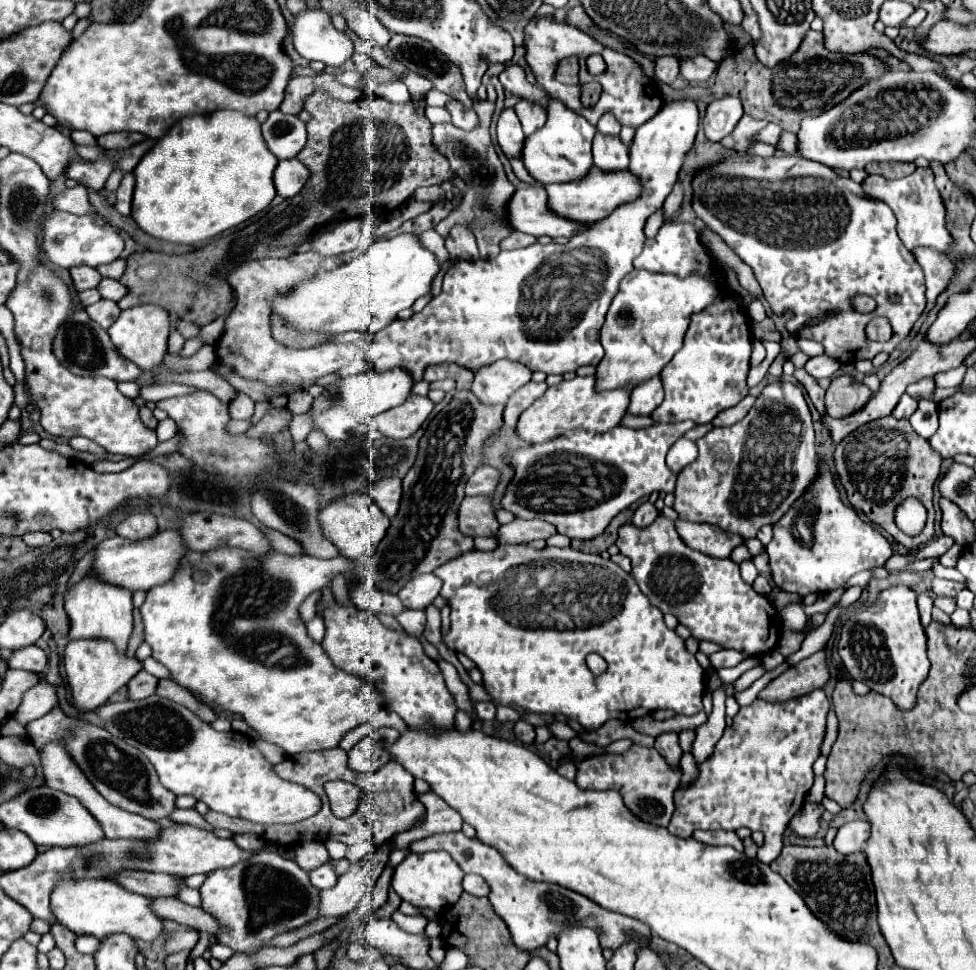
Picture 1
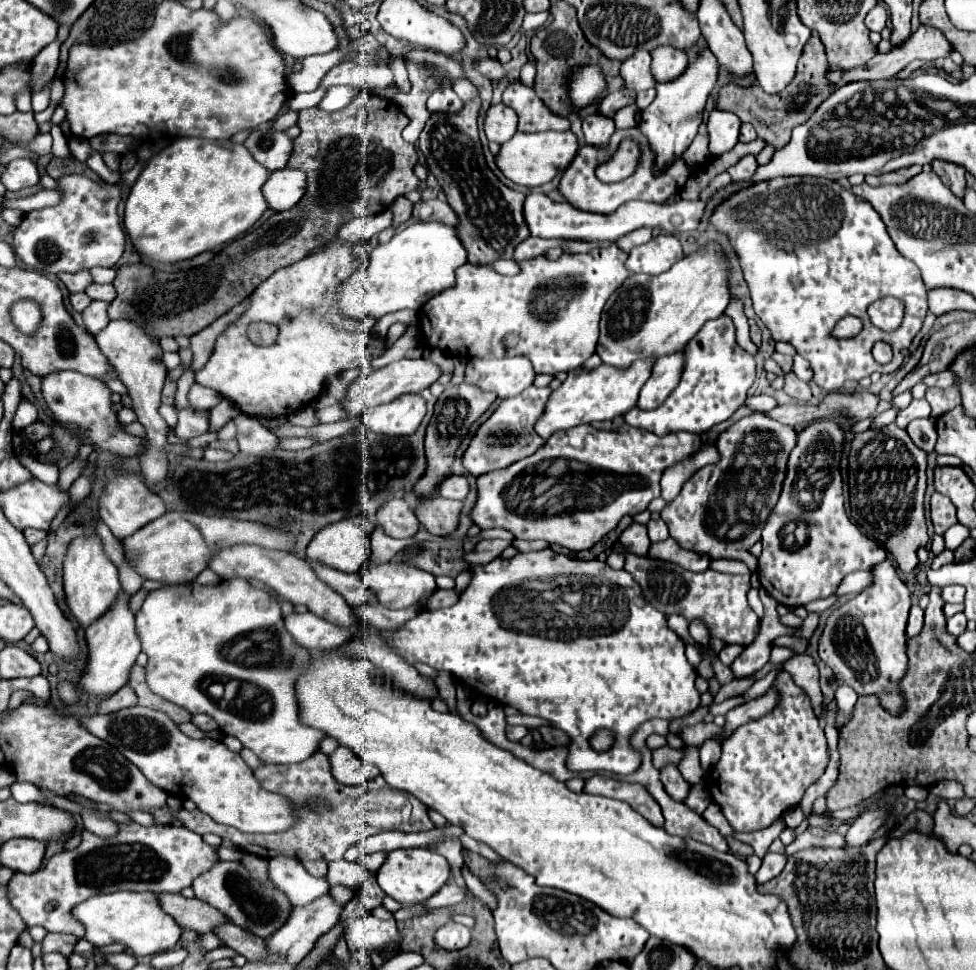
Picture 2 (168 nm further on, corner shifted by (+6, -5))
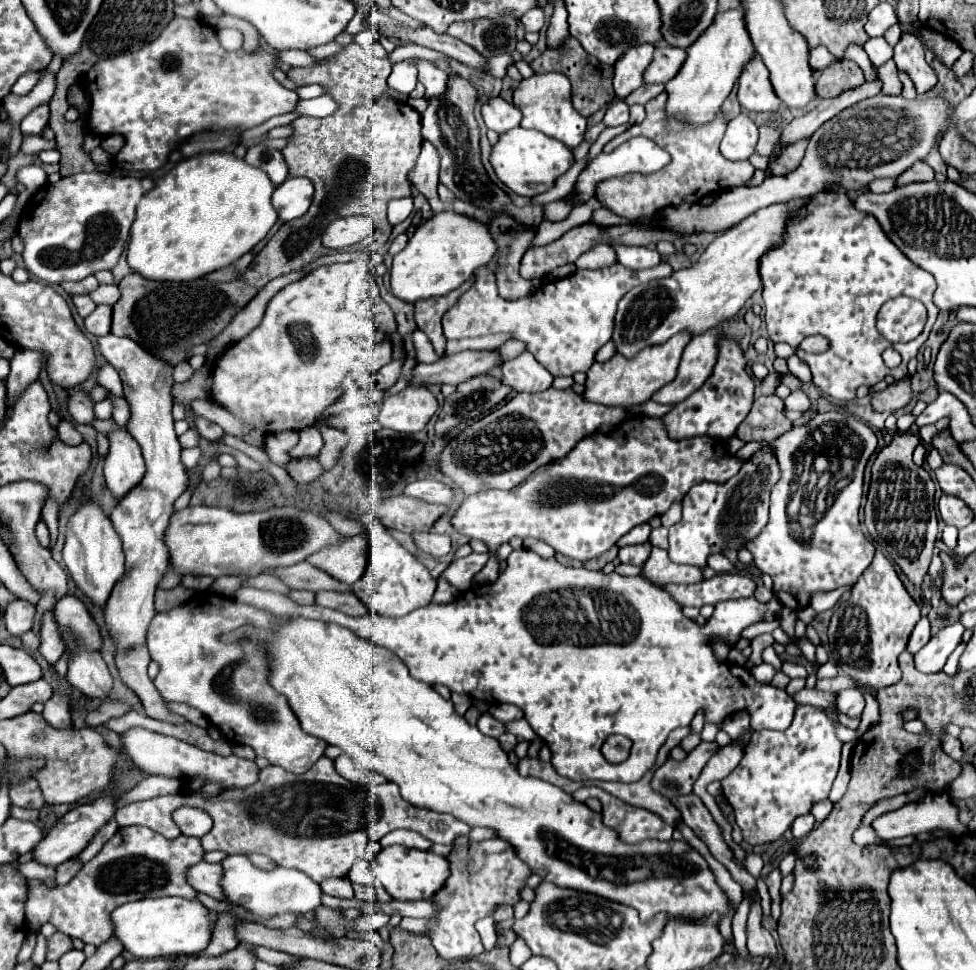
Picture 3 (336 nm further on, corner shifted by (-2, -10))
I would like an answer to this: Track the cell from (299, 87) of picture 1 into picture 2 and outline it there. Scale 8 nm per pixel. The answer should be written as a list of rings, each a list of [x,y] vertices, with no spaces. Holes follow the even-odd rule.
[[[286,111],[284,115],[280,115],[274,121],[274,129],[288,129],[288,127],[296,125],[296,119],[298,119],[298,113],[296,111]]]

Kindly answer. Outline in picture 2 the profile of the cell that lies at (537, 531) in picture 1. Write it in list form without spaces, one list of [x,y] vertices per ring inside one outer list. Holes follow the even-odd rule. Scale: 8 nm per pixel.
[[[486,539],[486,541],[476,543],[472,553],[464,553],[464,559],[470,567],[484,565],[484,563],[490,563],[490,559],[496,559],[510,545],[512,545],[512,541],[508,541],[508,539]]]

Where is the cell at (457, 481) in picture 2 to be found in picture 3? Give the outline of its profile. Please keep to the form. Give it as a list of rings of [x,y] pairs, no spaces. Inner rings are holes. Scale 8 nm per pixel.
[[[436,480],[410,482],[402,494],[430,502],[430,504],[450,504],[452,500],[452,492],[442,482],[436,482]]]

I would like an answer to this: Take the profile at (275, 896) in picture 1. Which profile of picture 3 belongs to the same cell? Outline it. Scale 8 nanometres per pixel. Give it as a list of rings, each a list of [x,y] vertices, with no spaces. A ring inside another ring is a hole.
[[[204,860],[186,870],[188,884],[194,890],[204,892],[216,900],[224,898],[224,894],[220,890],[220,878],[222,878],[222,866],[220,864],[208,864]]]

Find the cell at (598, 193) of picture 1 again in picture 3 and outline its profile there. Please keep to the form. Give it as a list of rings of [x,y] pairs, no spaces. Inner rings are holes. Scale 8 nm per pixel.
[[[662,92],[654,100],[648,102],[648,114],[642,124],[630,126],[624,134],[616,136],[604,152],[612,152],[618,144],[634,138],[634,136],[656,136],[656,144],[664,144],[664,150],[670,154],[670,162],[652,174],[624,174],[616,178],[608,178],[602,184],[598,184],[596,196],[598,200],[610,208],[614,214],[624,218],[638,218],[648,216],[656,210],[662,210],[666,206],[678,206],[682,202],[696,202],[698,192],[700,200],[710,192],[720,192],[734,186],[744,186],[754,174],[754,166],[750,162],[730,162],[720,154],[720,142],[726,132],[726,114],[720,110],[716,118],[702,126],[688,126],[680,120],[674,120],[674,116],[666,114],[666,98],[668,94]]]

